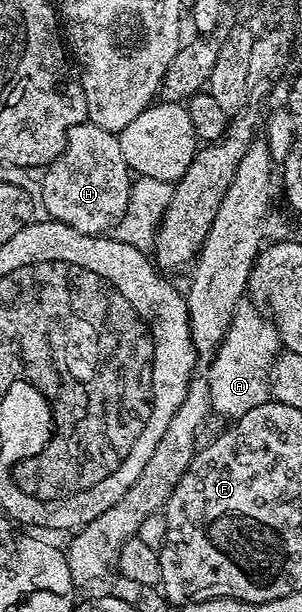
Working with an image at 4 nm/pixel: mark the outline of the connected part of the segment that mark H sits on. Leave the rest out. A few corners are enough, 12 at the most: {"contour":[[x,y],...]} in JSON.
{"contour":[[71,129],[45,168],[49,218],[105,236],[128,209],[118,136]]}

